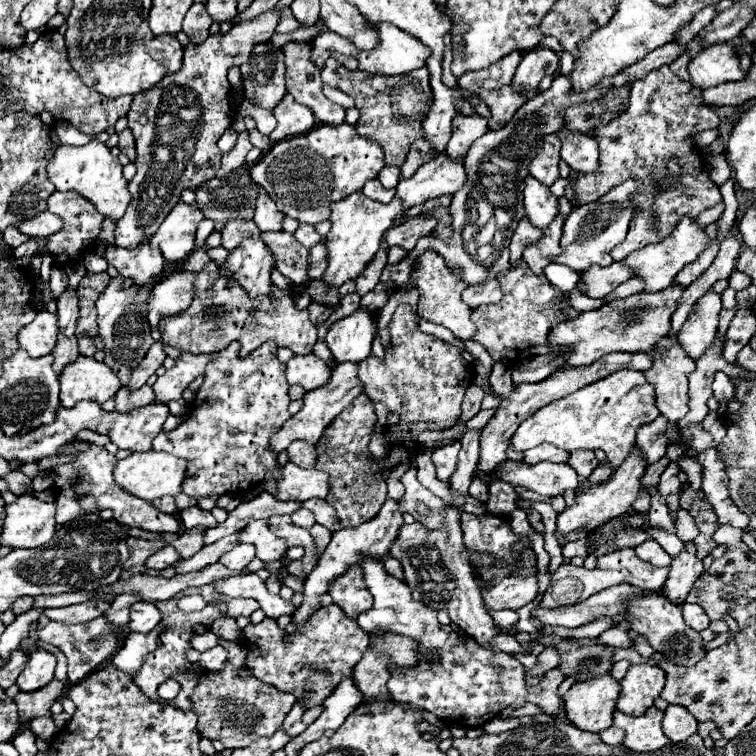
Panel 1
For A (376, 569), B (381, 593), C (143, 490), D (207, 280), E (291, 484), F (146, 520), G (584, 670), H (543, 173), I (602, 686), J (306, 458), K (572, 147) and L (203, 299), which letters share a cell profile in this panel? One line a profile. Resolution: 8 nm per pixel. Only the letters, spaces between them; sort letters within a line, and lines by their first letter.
A B
C
D L
E
F
G
H
I
J
K

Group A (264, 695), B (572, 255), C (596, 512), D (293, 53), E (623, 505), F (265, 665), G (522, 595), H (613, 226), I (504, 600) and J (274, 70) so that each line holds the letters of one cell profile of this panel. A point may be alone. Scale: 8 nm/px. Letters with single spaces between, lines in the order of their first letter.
A
B H
C E
D
F
G I
J

